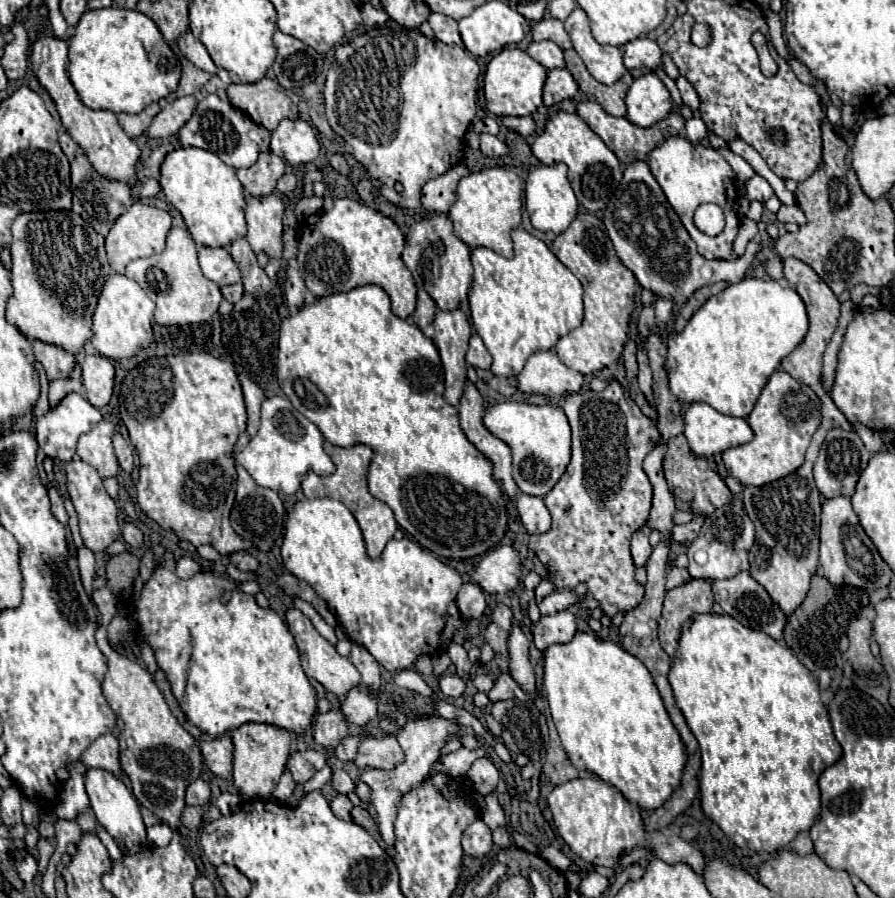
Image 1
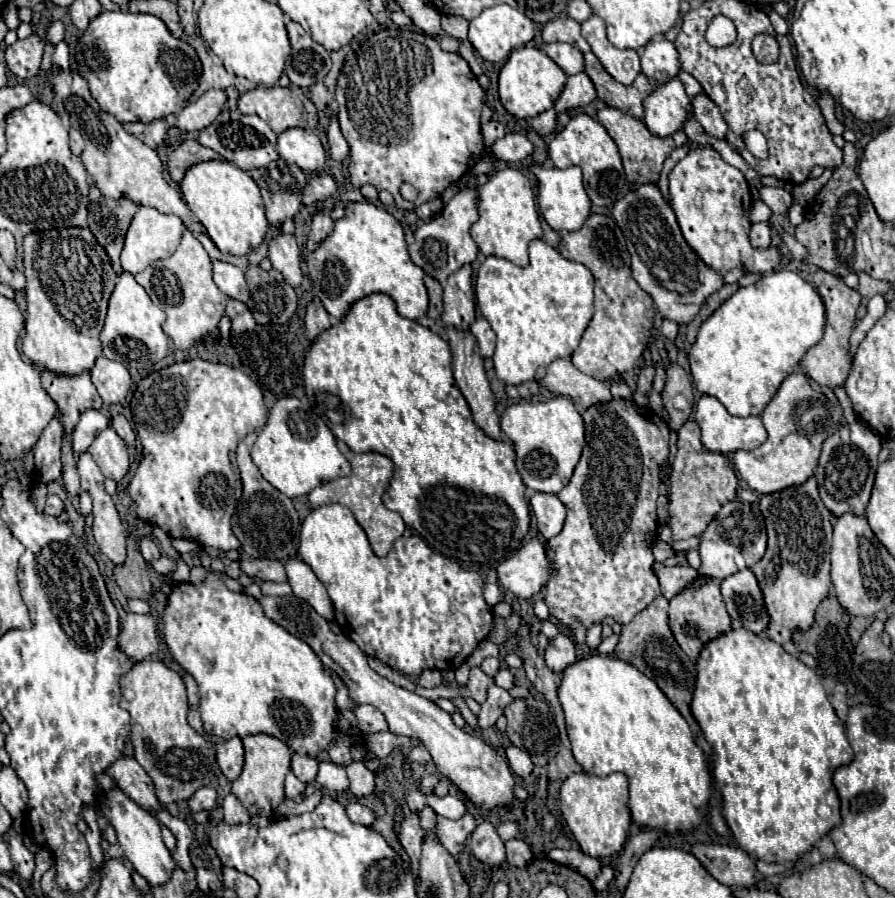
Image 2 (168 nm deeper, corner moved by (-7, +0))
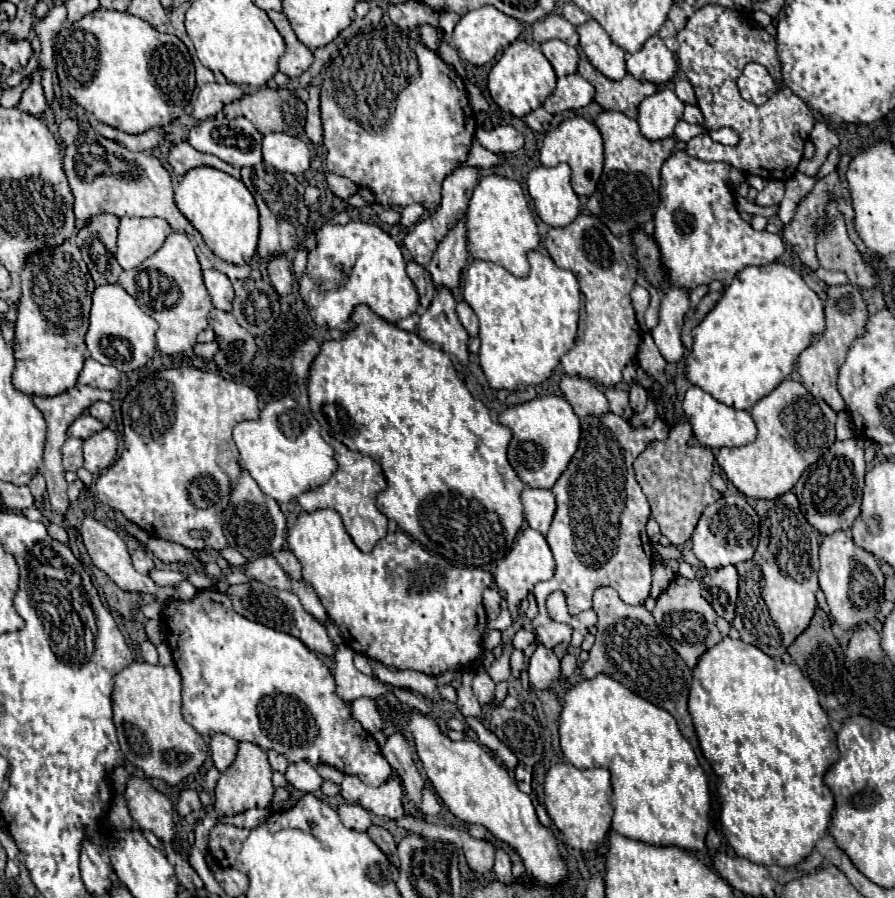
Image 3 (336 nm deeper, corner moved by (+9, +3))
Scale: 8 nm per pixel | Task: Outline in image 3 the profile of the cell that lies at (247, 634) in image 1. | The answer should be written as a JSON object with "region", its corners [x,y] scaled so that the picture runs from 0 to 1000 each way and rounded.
{"region":[[[226,656],[215,667],[190,667],[181,678],[185,716],[203,752],[203,796],[223,818],[250,816],[264,825],[279,825],[293,834],[308,834],[322,847],[344,845],[349,852],[371,852],[402,865],[409,874],[431,872],[438,854],[427,843],[420,823],[391,796],[391,783],[375,776],[373,754],[362,738],[331,709],[277,692],[266,685],[253,660]]]}

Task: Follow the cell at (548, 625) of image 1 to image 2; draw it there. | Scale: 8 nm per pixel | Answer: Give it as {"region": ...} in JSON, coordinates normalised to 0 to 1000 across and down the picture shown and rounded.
{"region":[[[626,704],[610,722],[610,739],[617,748],[628,751],[639,737],[644,737],[644,719],[632,704]]]}

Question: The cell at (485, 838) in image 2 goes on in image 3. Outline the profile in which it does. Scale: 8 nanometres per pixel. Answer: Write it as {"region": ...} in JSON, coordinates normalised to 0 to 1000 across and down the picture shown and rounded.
{"region":[[[458,908],[447,910],[442,914],[451,923],[469,928],[476,934],[494,934],[494,937],[501,937],[501,939],[509,941],[512,945],[516,945],[516,950],[518,950],[527,970],[543,972],[552,963],[552,943],[545,937],[525,932],[523,925],[514,925],[514,923],[507,923],[507,921],[494,921],[494,919],[480,919],[476,914],[463,912]]]}

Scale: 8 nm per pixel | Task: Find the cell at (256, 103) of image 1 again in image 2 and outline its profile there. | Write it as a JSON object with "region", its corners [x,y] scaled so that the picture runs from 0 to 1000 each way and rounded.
{"region":[[[286,96],[284,100],[277,100],[273,105],[268,105],[266,109],[266,122],[270,127],[288,127],[293,134],[297,134],[302,138],[302,143],[313,149],[322,143],[342,143],[342,145],[351,145],[355,138],[355,125],[353,118],[346,114],[346,122],[344,122],[344,109],[342,105],[333,98],[333,96],[304,96],[304,98],[295,98],[295,96]]]}

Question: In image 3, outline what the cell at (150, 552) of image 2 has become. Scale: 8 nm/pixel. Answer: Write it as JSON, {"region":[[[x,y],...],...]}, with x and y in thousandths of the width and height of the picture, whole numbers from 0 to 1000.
{"region":[[[152,611],[147,614],[147,629],[154,638],[168,638],[172,634],[172,627],[170,627],[170,620],[161,614],[161,611]]]}

